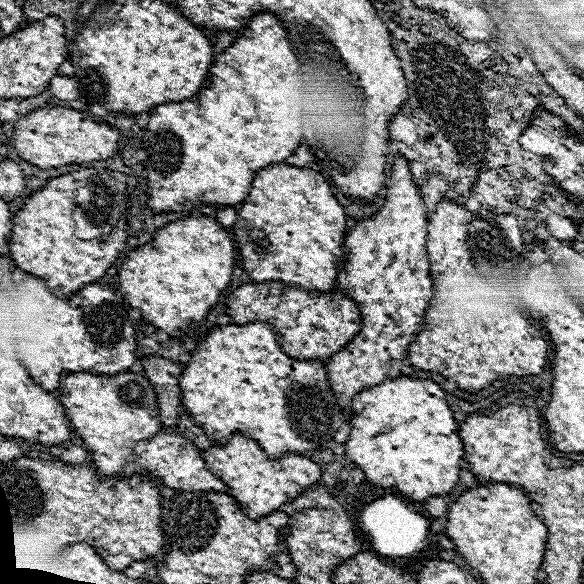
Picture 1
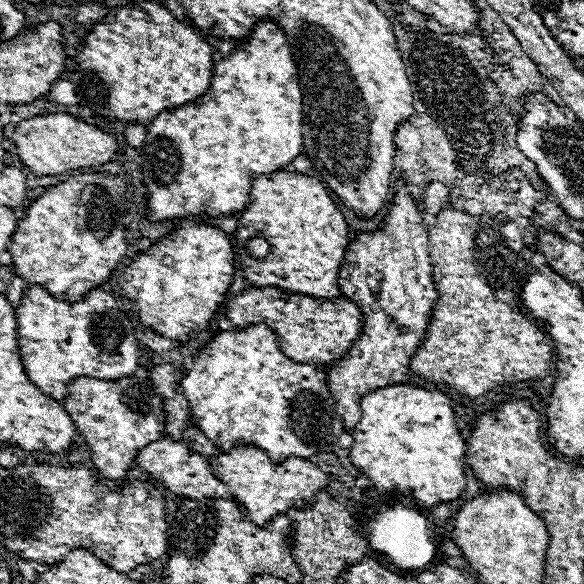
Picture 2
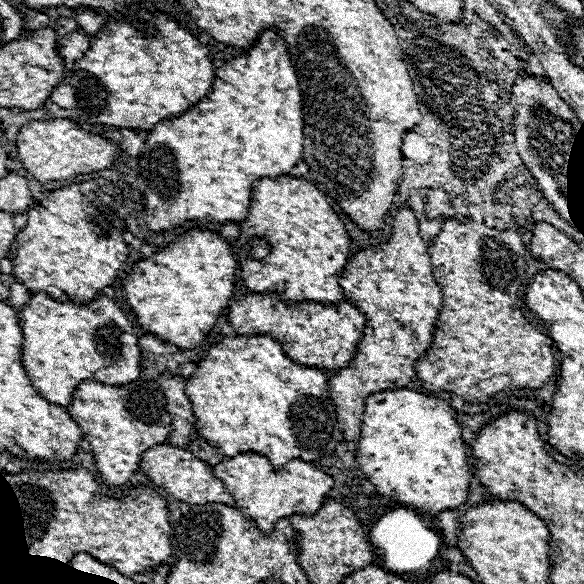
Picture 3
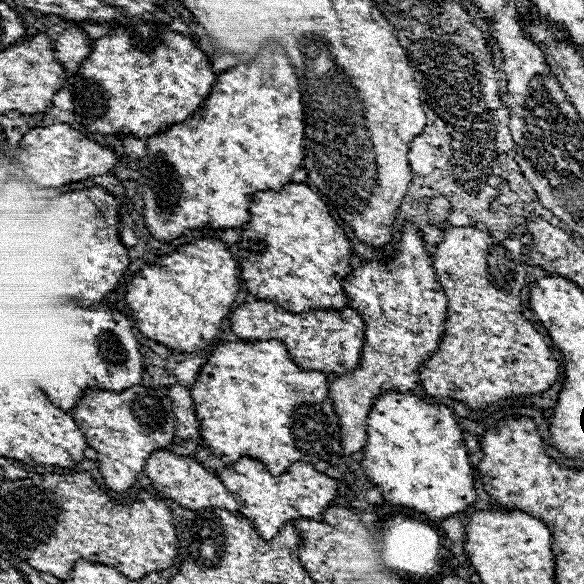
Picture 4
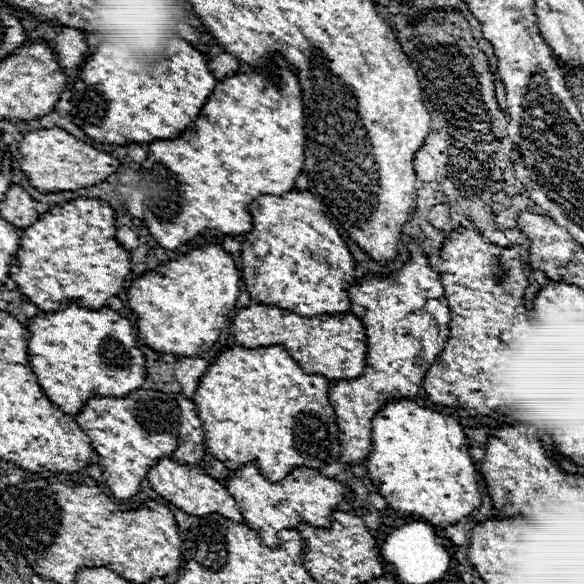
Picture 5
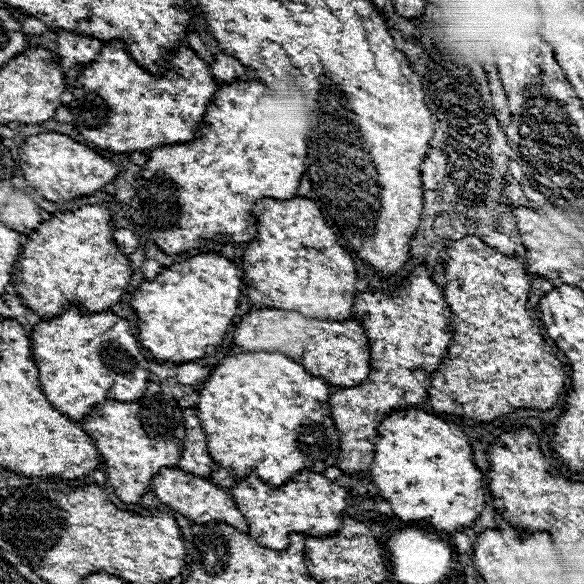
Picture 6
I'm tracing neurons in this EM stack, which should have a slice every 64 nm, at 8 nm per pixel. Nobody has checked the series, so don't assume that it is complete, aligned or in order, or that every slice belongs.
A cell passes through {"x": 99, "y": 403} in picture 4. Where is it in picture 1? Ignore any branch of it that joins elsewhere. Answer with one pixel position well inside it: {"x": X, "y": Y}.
{"x": 111, "y": 413}

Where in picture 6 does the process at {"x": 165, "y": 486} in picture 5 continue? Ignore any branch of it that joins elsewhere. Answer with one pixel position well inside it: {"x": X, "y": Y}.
{"x": 199, "y": 500}

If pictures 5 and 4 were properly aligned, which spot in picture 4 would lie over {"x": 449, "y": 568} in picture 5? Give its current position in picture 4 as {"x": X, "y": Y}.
{"x": 449, "y": 568}

